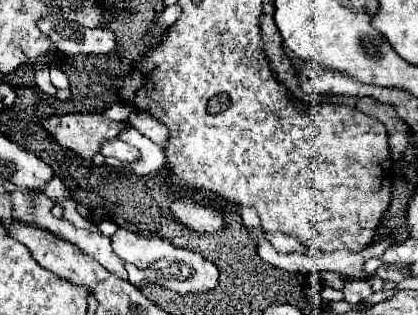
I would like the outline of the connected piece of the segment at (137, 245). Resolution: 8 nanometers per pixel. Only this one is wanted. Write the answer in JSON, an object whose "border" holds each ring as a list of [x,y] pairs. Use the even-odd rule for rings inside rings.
{"border":[[[120,227],[110,237],[110,241],[112,241],[114,253],[120,259],[124,259],[128,263],[134,263],[138,269],[142,269],[150,283],[164,285],[166,289],[180,291],[180,293],[204,293],[204,291],[210,291],[218,285],[220,273],[210,261],[202,259],[202,255],[198,255],[194,251],[174,247],[166,239],[160,239],[156,235],[154,237],[140,237],[138,233],[132,233],[132,231]]]}

